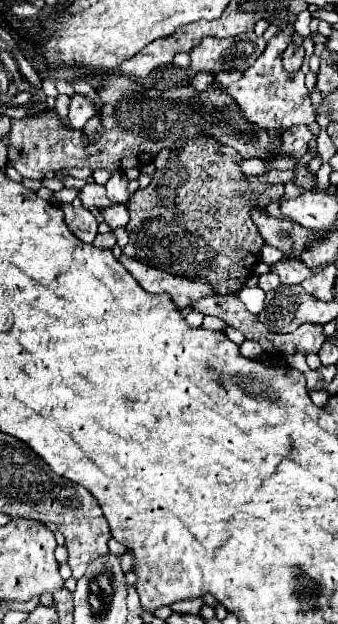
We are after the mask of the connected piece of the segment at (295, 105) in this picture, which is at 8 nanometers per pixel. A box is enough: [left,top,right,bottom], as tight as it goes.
[228,26,314,134]

